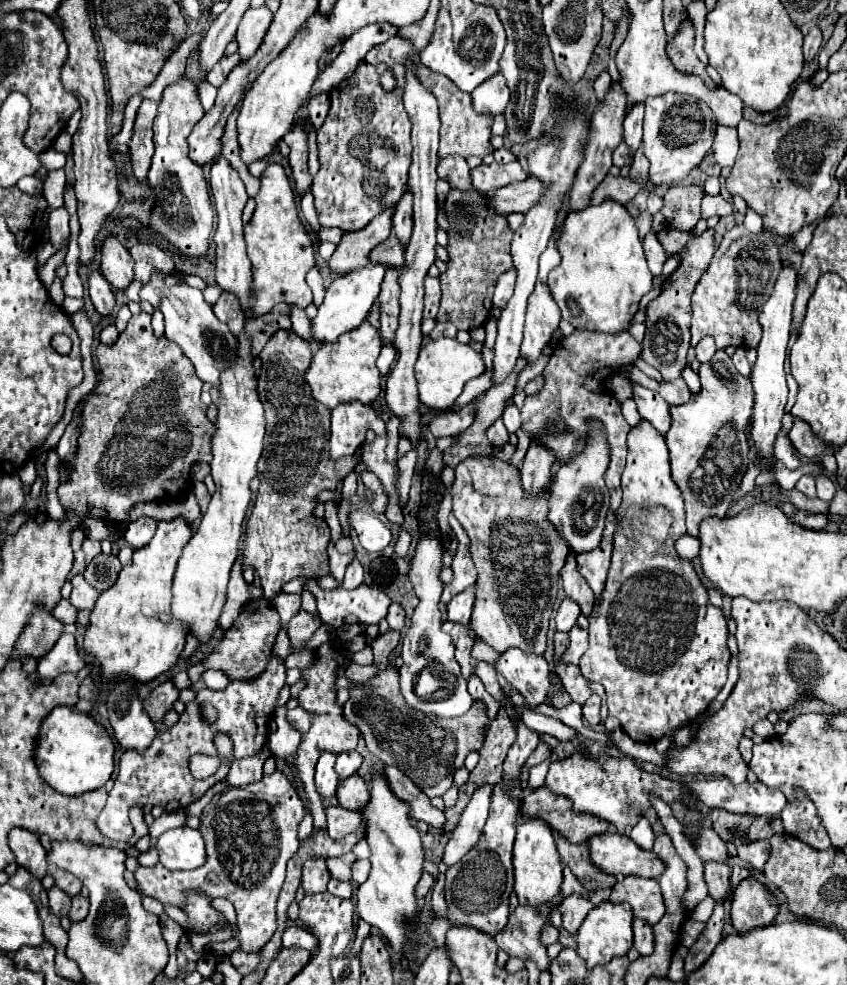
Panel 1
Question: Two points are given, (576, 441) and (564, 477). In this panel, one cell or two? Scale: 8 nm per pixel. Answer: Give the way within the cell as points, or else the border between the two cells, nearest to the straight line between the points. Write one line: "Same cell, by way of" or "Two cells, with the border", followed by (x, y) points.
Two cells, with the border (560, 465), (569, 463), (586, 448), (586, 445), (589, 443), (589, 434), (591, 433), (589, 422), (596, 422)

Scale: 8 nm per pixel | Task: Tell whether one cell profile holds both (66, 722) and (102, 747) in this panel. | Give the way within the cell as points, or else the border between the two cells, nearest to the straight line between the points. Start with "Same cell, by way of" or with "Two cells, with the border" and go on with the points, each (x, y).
Same cell, by way of (81, 739)

